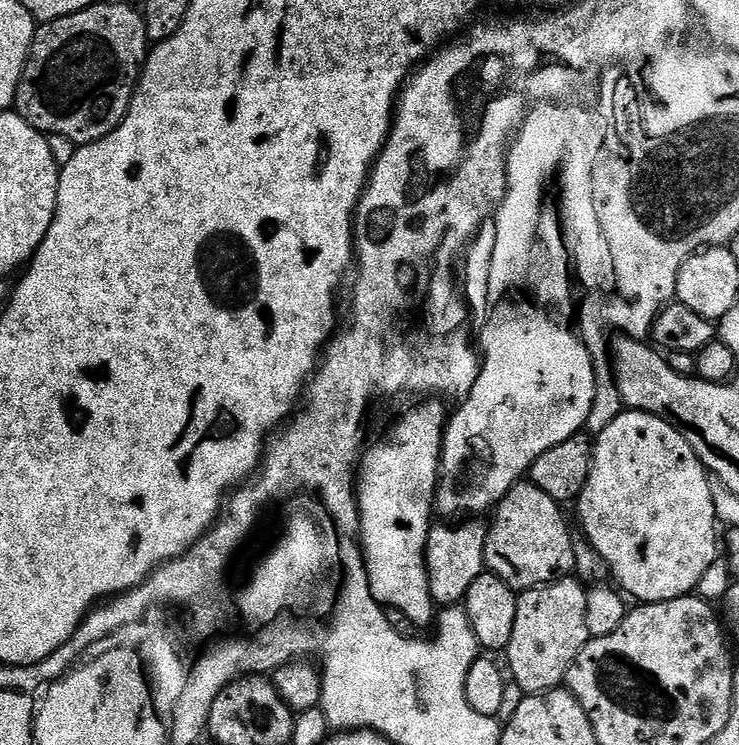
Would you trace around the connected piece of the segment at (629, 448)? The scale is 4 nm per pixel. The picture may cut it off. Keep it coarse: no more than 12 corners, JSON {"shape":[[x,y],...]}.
{"shape":[[663,416],[595,437],[579,531],[636,602],[716,560],[708,469]]}

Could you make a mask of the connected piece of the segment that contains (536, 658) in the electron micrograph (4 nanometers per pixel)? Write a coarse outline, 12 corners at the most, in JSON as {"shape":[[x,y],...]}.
{"shape":[[575,578],[517,595],[506,649],[524,692],[559,689],[586,630]]}

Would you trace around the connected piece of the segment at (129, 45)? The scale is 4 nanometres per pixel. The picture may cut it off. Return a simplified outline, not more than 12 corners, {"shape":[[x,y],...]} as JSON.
{"shape":[[93,2],[32,35],[14,111],[78,146],[124,121],[139,7]]}

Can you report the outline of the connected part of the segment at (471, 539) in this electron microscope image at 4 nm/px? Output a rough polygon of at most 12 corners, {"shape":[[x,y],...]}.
{"shape":[[436,522],[424,565],[437,605],[486,571],[488,524]]}

